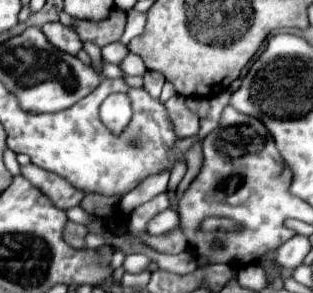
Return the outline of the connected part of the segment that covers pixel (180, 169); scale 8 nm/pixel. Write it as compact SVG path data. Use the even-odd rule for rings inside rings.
M184 162L177 163L171 171L170 181L168 183L168 191L175 190L183 179L187 171L187 165Z

